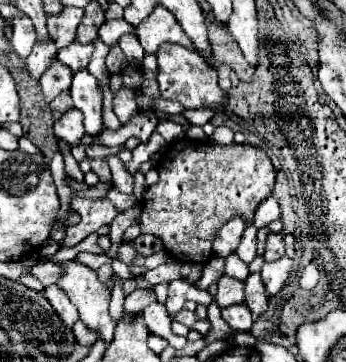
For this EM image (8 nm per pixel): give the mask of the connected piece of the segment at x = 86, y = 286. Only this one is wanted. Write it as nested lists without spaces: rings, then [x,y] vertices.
[[[68,260],[62,264],[62,268],[64,272],[60,274],[56,286],[60,286],[68,294],[70,302],[78,308],[80,320],[90,330],[98,332],[106,344],[110,344],[114,338],[116,322],[108,314],[108,288],[98,280],[96,270],[80,262]]]

